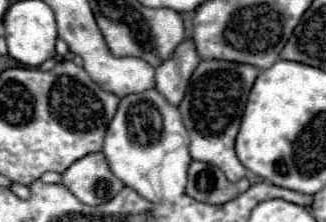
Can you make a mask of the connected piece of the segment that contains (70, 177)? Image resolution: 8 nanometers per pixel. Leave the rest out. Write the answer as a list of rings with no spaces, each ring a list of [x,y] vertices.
[[[102,152],[76,160],[62,176],[62,184],[84,204],[108,202],[124,188],[124,182],[112,174]]]

